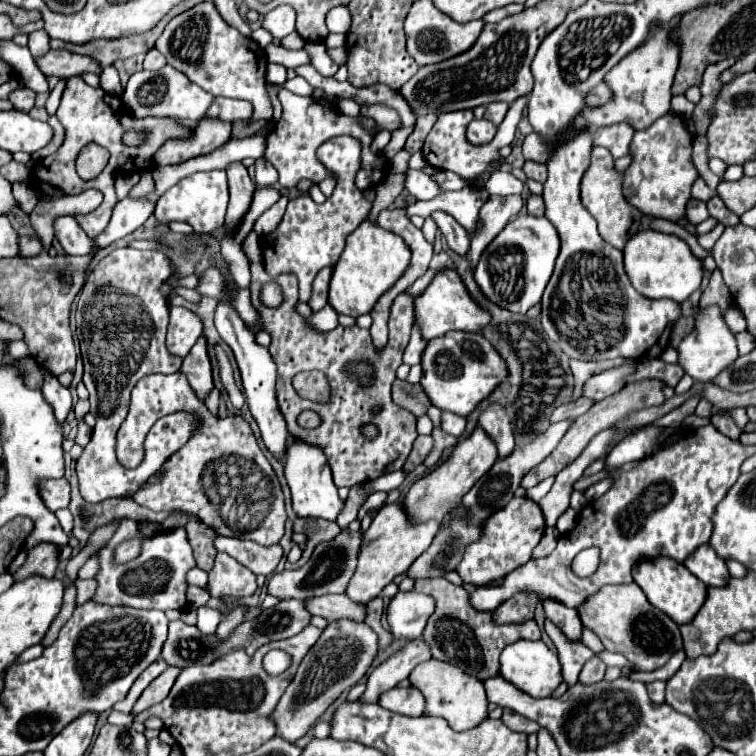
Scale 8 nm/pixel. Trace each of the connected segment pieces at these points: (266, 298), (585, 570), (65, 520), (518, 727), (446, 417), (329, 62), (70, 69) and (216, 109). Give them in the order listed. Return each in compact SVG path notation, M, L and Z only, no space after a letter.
M265 283L263 287L261 287L261 293L259 293L259 297L261 297L261 303L265 305L265 307L277 307L277 305L281 305L281 301L283 301L283 291L281 291L281 287L277 285L277 283Z
M585 549L573 559L573 571L579 573L579 577L587 577L597 569L599 563L599 549Z
M59 509L55 515L57 515L57 519L59 519L59 523L61 523L63 531L65 531L65 535L69 537L69 545L75 547L77 539L73 537L73 515L71 515L71 511L69 509Z
M503 709L503 723L509 727L509 729L513 729L513 731L519 731L519 733L537 733L541 727L537 725L537 723L533 723L533 721L529 721L527 717L521 717L519 713L513 713L511 709Z
M443 411L441 413L441 429L445 433L451 433L455 437L459 437L465 429L465 417L457 417L455 413L449 413L449 411Z
M305 43L305 51L311 55L311 65L325 77L333 77L339 69L339 65L325 53L323 43Z
M49 51L43 57L35 59L35 63L45 77L57 77L57 79L69 79L83 71L93 71L97 75L101 73L97 61L91 61L89 57L81 57L69 51Z
M215 97L213 105L205 111L205 119L221 119L221 121L237 121L237 119L247 119L251 115L251 103L247 101L235 101L235 99L225 99L225 97Z

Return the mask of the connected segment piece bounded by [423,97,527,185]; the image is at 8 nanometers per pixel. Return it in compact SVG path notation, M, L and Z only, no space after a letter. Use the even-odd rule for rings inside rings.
M519 97L517 101L513 101L513 105L509 107L503 123L499 125L499 131L495 135L495 139L487 145L479 145L479 147L473 147L467 139L465 139L465 129L469 125L469 121L473 119L473 113L471 111L453 111L453 113L441 113L435 127L431 129L431 133L427 135L425 139L425 145L423 145L423 157L427 159L427 163L435 169L447 169L447 171L453 171L457 173L467 185L481 185L483 181L479 179L483 173L487 173L491 167L499 169L495 165L495 159L499 157L501 159L501 153L499 149L513 143L515 139L515 131L517 131L517 123L521 119L521 113L525 109L525 103L527 99L525 97Z

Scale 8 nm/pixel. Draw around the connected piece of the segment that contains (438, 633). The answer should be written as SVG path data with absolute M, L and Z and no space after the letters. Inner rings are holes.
M417 579L415 589L437 599L437 609L429 617L423 631L423 639L429 643L431 653L439 661L453 663L465 673L485 681L499 673L501 651L519 639L541 639L541 631L535 621L515 623L515 625L495 625L491 613L477 613L469 605L469 593L461 585L453 585L447 579Z

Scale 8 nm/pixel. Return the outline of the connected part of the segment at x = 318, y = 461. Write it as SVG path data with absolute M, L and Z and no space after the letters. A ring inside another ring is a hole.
M289 437L289 449L285 457L285 479L291 489L291 505L297 517L323 517L335 521L339 511L343 509L343 501L337 495L337 487L331 479L331 469L327 465L327 457L319 447L305 445Z

